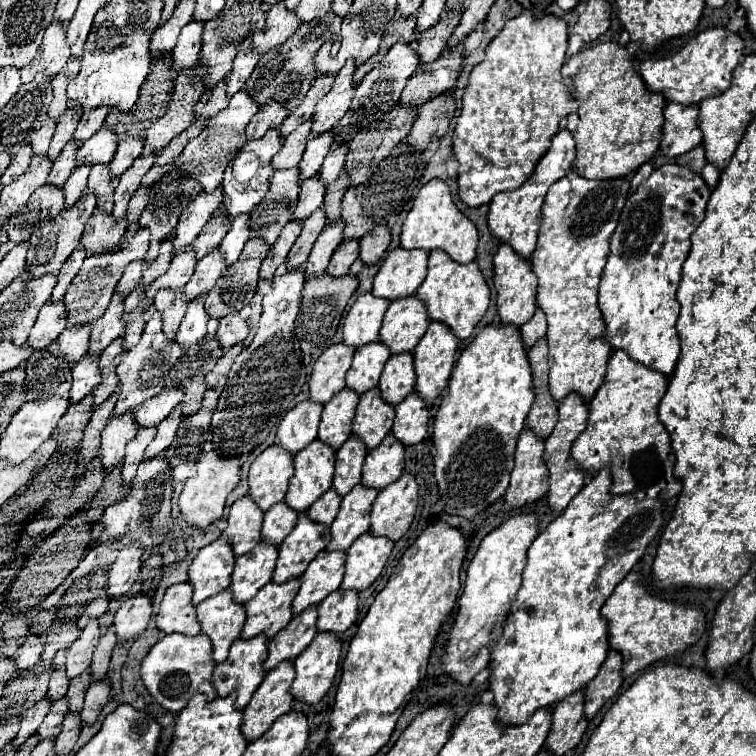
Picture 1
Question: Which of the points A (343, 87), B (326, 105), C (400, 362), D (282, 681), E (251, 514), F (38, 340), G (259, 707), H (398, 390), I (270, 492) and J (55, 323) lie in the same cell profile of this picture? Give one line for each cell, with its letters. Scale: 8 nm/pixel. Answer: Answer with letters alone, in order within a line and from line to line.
A B
C H
D G
E
F J
I

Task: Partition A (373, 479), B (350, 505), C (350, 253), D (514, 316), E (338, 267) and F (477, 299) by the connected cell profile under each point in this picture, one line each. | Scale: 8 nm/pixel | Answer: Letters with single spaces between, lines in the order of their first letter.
A
B
C E
D
F

